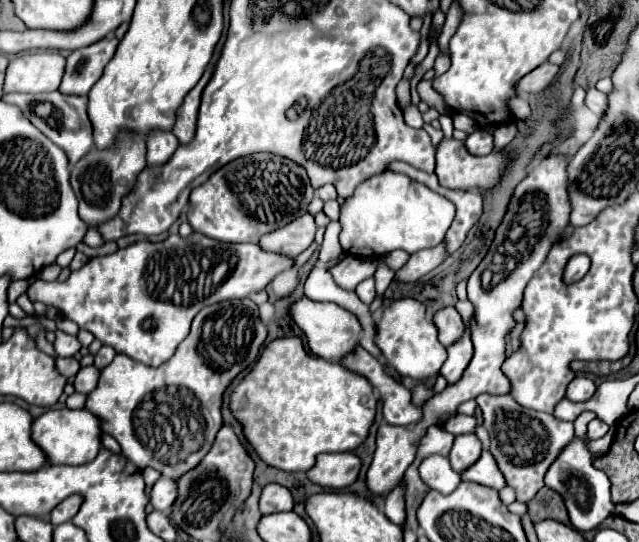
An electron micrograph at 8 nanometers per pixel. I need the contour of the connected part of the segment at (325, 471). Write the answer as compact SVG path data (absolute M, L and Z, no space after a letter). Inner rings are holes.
M351 452L341 454L323 454L315 460L315 468L309 468L305 474L313 484L325 488L347 488L357 480L361 460Z

